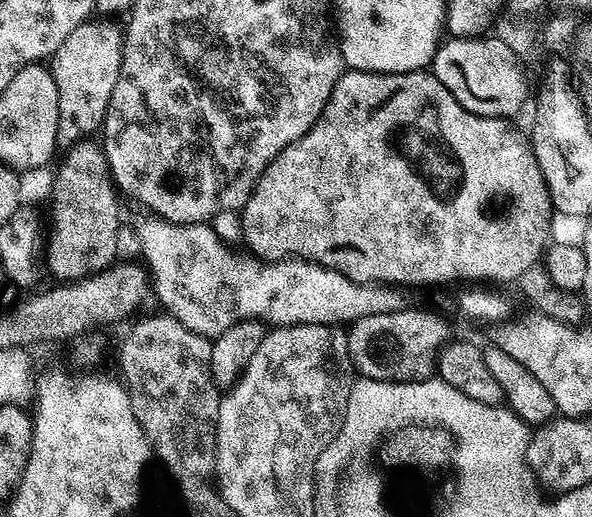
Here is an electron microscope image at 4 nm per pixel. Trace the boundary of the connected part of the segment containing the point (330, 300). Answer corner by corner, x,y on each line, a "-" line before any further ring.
146,217
142,224
137,224
136,230
142,246
141,256
146,257
145,262
152,272
153,294
158,294
162,302
161,310
180,321
180,325
207,337
224,333
224,329
232,329
232,325
245,319
260,319
274,327
291,327
297,323
349,325
360,317
392,313
402,307
393,286
357,283
338,271
321,267
319,263
310,263
306,259
291,257
245,263
230,253
231,248
218,239
209,222
169,223
166,219

